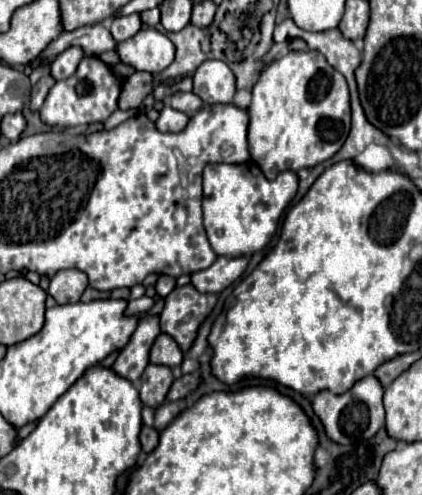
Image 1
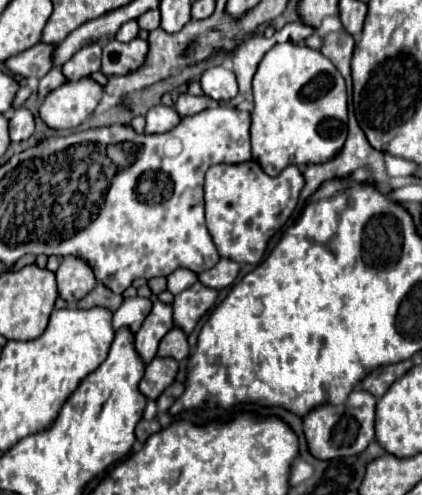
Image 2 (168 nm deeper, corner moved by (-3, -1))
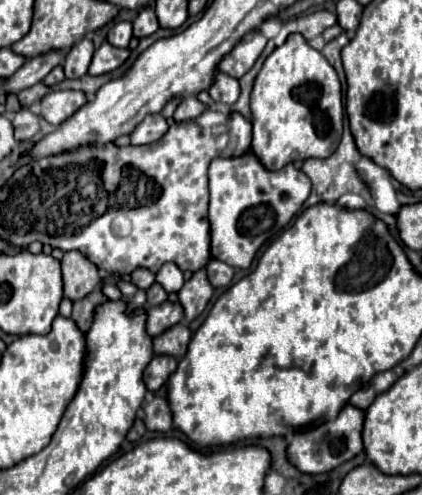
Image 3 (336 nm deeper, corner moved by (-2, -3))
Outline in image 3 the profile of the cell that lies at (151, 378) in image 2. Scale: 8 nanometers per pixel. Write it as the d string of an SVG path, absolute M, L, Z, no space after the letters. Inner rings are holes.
M155 355L143 373L143 381L147 389L149 391L161 389L175 369L177 369L177 359L173 359L171 355Z

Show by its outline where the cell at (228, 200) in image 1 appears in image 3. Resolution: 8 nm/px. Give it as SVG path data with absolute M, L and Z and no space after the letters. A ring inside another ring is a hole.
M251 149L239 157L213 159L209 165L211 257L229 263L231 267L249 269L259 247L287 227L309 193L309 177L291 163L281 171L269 171Z

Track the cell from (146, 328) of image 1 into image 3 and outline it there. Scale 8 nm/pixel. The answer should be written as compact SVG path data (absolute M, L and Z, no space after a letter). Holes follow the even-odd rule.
M165 301L157 307L149 307L147 309L147 333L151 337L161 335L165 329L173 327L175 323L179 323L183 319L183 307L181 303L171 303Z

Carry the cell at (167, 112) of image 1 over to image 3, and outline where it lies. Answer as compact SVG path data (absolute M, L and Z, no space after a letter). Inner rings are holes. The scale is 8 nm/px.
M147 115L137 129L131 133L131 145L149 145L159 141L167 131L167 121L163 115Z

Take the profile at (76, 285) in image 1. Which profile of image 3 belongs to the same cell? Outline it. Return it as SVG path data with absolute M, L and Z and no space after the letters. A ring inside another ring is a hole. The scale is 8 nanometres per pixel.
M67 251L61 259L63 267L63 283L65 283L65 297L71 301L79 301L89 295L99 283L101 277L97 267L85 259L79 251Z

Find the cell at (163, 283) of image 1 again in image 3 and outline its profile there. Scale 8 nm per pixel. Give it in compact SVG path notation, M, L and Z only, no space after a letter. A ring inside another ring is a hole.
M139 267L137 271L131 273L131 283L137 285L139 289L149 289L149 287L155 283L155 275L153 275L149 269Z

